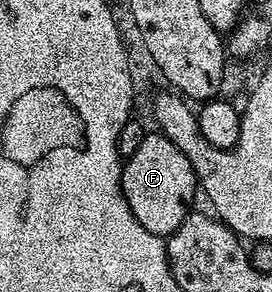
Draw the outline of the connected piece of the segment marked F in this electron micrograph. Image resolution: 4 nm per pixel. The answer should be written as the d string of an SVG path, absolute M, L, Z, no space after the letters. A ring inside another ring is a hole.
M159 133L145 134L142 145L138 145L138 149L134 149L134 153L123 160L120 184L126 205L130 205L130 213L138 217L138 225L161 237L176 232L178 225L182 225L182 221L193 210L192 198L198 195L196 174L190 161L182 149L178 149L178 145Z

